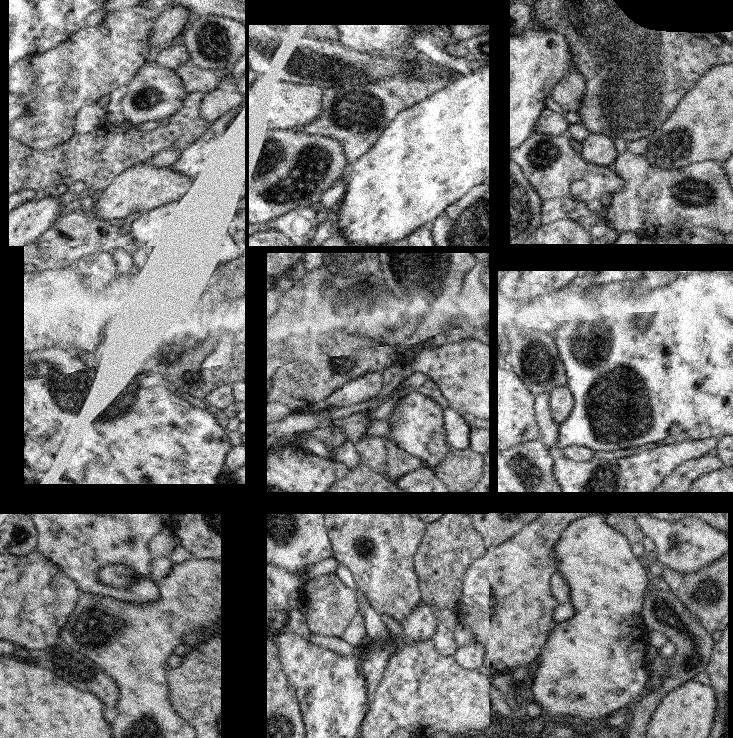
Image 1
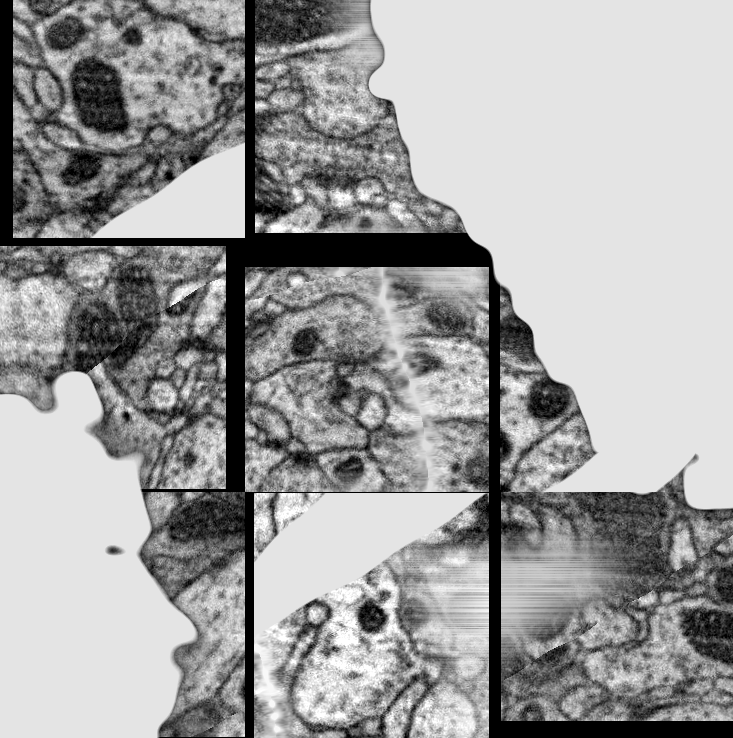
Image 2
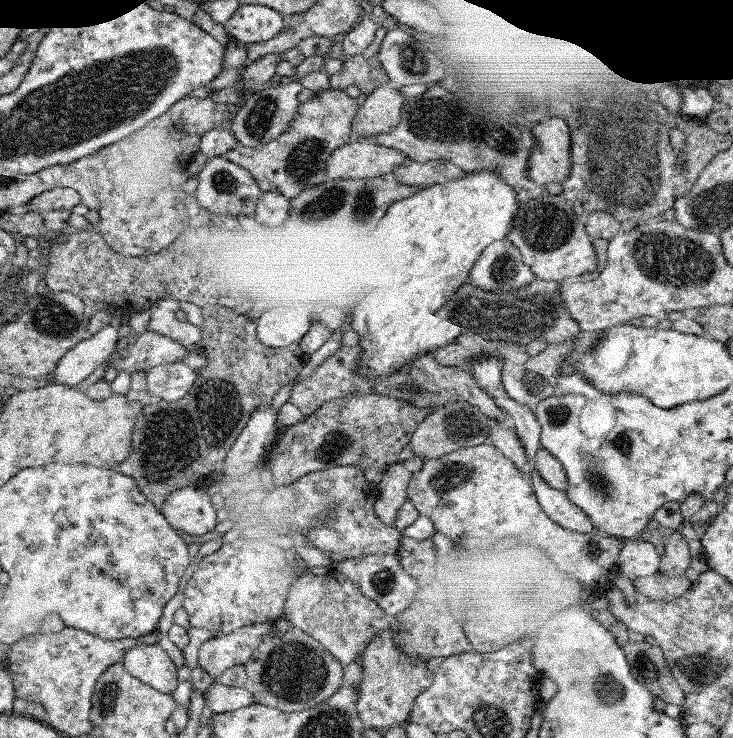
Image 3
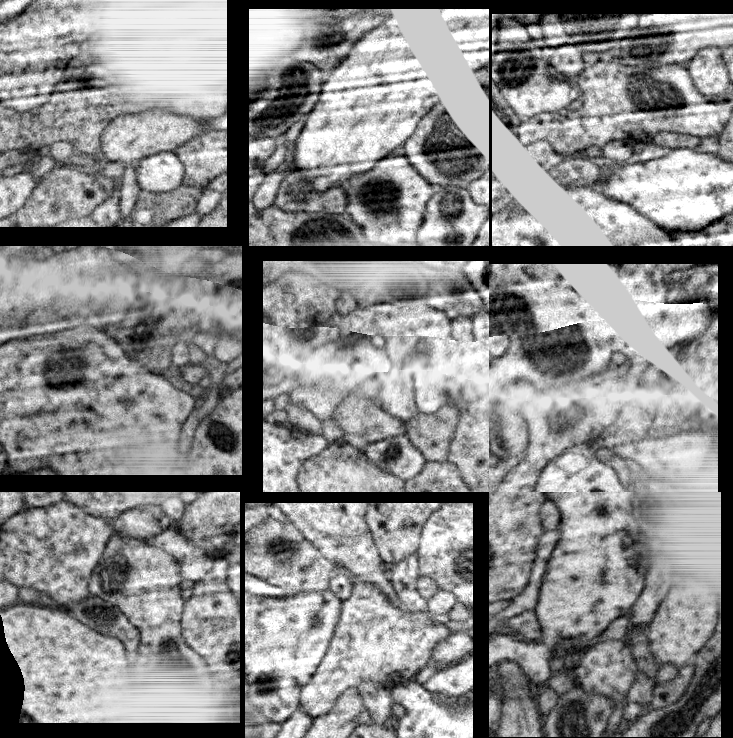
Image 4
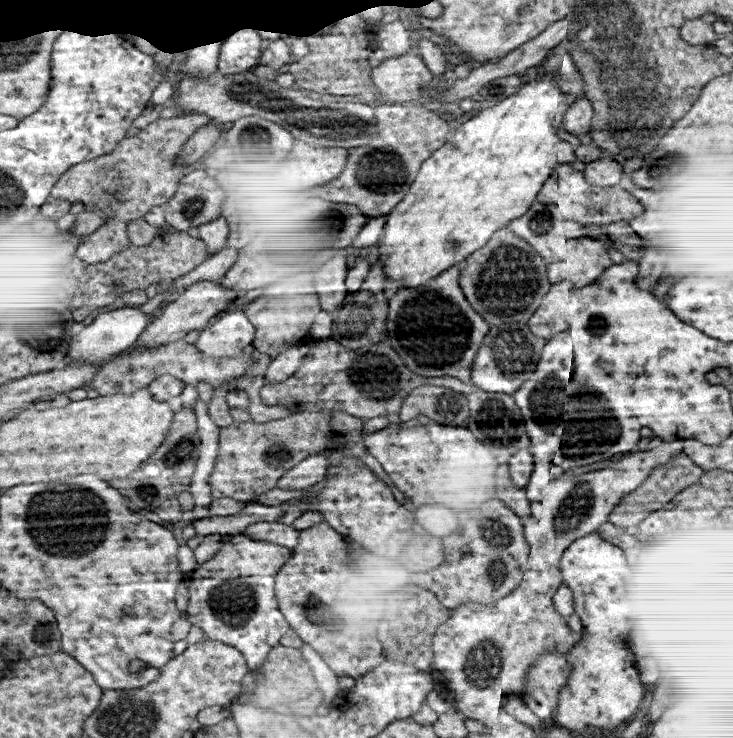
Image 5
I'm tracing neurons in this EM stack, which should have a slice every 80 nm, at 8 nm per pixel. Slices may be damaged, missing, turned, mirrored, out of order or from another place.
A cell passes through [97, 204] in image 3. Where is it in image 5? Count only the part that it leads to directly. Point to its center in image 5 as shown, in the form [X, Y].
[139, 174]

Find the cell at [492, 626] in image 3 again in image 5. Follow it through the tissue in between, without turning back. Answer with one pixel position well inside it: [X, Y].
[485, 558]

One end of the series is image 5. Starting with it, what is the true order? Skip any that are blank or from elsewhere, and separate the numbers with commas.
5, 1, 4, 2, 3

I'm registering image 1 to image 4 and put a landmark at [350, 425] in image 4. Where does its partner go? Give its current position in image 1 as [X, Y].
[381, 458]

